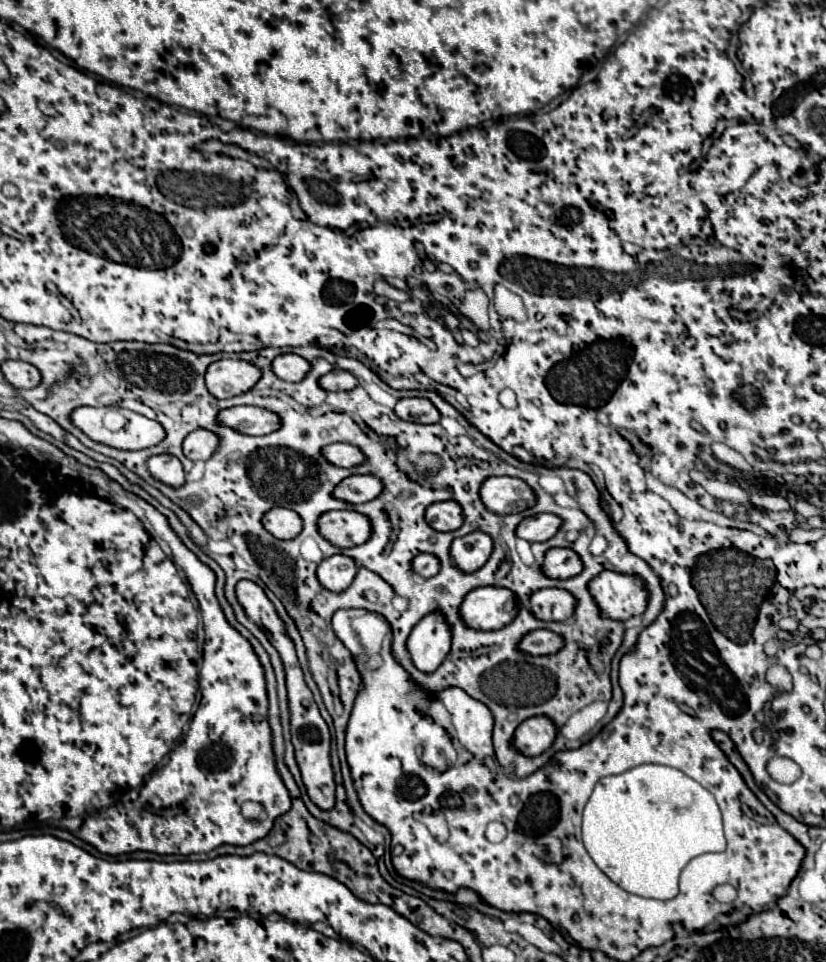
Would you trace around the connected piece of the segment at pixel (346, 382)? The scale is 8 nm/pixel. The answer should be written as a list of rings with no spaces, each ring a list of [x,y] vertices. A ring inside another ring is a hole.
[[[333,369],[331,373],[323,375],[319,379],[319,385],[327,391],[349,391],[357,387],[357,377],[353,373],[347,373],[345,369]]]

